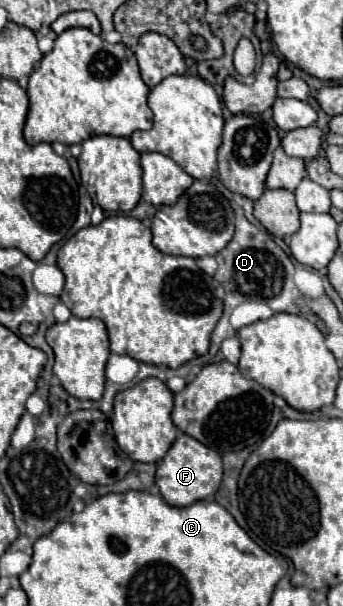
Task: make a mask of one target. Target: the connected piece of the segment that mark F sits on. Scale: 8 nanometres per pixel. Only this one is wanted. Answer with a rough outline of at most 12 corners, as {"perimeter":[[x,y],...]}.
{"perimeter":[[179,433],[157,463],[155,485],[171,507],[213,495],[221,455]]}

